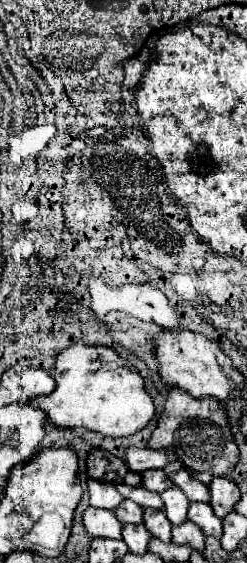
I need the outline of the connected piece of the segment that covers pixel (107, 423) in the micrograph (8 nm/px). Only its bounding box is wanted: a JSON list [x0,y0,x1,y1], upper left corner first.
[31,342,155,438]

